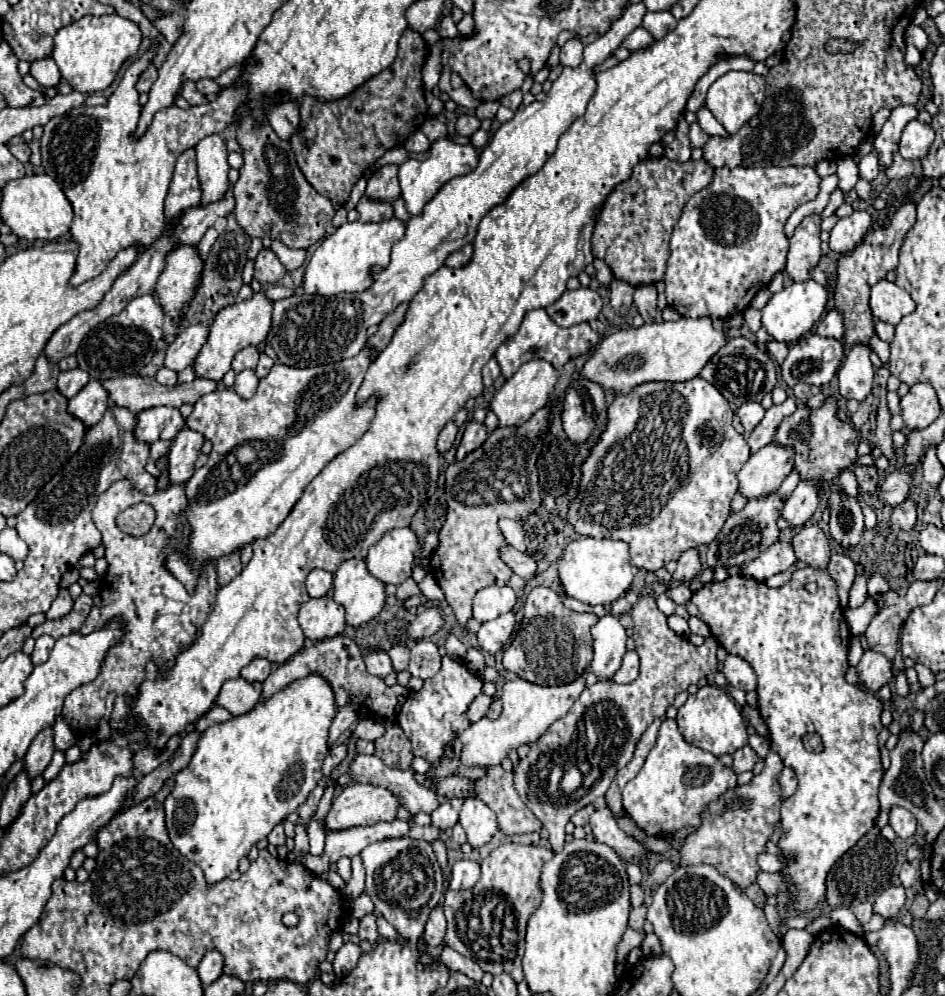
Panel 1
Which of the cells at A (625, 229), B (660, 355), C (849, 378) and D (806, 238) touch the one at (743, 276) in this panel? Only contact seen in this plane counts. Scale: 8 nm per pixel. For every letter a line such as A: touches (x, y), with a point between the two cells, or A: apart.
A: touches (679, 218)
B: touches (698, 317)
C: apart
D: touches (786, 255)

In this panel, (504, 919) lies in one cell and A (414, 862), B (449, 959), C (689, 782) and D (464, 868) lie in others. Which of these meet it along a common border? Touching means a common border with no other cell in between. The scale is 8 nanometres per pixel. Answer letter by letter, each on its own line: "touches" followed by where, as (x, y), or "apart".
A: touches (443, 895)
B: touches (465, 957)
C: apart
D: touches (470, 887)

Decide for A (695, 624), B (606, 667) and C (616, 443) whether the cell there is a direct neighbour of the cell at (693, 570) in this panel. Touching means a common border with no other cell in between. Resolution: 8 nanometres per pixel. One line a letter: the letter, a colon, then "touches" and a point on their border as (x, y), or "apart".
A: apart
B: apart
C: touches (685, 550)

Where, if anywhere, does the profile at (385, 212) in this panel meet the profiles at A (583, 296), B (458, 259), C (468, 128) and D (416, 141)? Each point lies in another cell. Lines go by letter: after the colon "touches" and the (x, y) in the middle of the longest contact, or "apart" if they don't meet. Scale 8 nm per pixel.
A: apart
B: apart
C: apart
D: apart

